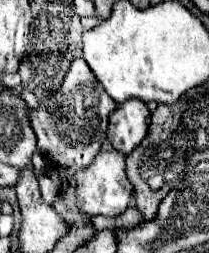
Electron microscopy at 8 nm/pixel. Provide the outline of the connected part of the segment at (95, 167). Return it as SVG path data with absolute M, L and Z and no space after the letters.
M99 151L91 165L73 171L75 181L75 207L83 215L119 217L131 203L133 185L125 175L125 155L119 151Z

